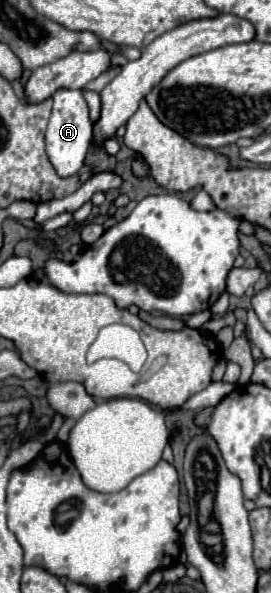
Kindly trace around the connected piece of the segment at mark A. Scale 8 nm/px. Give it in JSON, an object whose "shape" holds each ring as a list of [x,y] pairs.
{"shape":[[[58,89],[52,95],[52,101],[54,101],[52,115],[48,121],[46,135],[44,135],[46,137],[46,153],[48,153],[48,159],[54,165],[56,173],[60,177],[70,177],[70,175],[78,173],[78,169],[84,165],[88,145],[94,137],[92,123],[88,117],[88,105],[80,91],[70,91],[70,89]]]}

